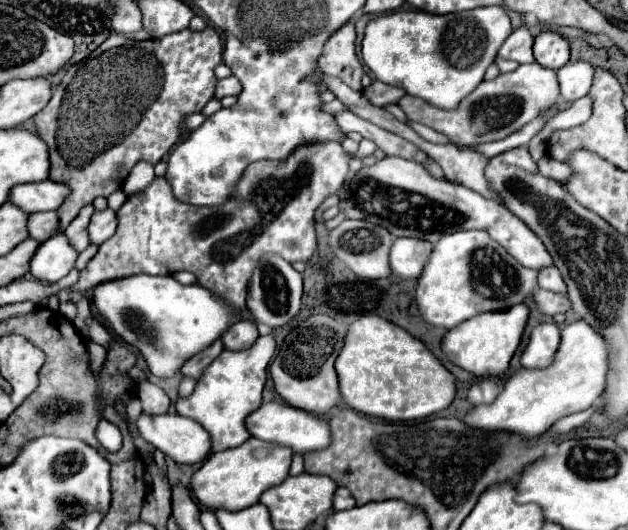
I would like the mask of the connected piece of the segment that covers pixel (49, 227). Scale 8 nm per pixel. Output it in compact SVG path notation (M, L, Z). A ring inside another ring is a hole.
M36 212L36 214L30 214L30 220L28 220L28 232L38 242L44 242L56 236L58 226L60 226L60 218L56 212Z

